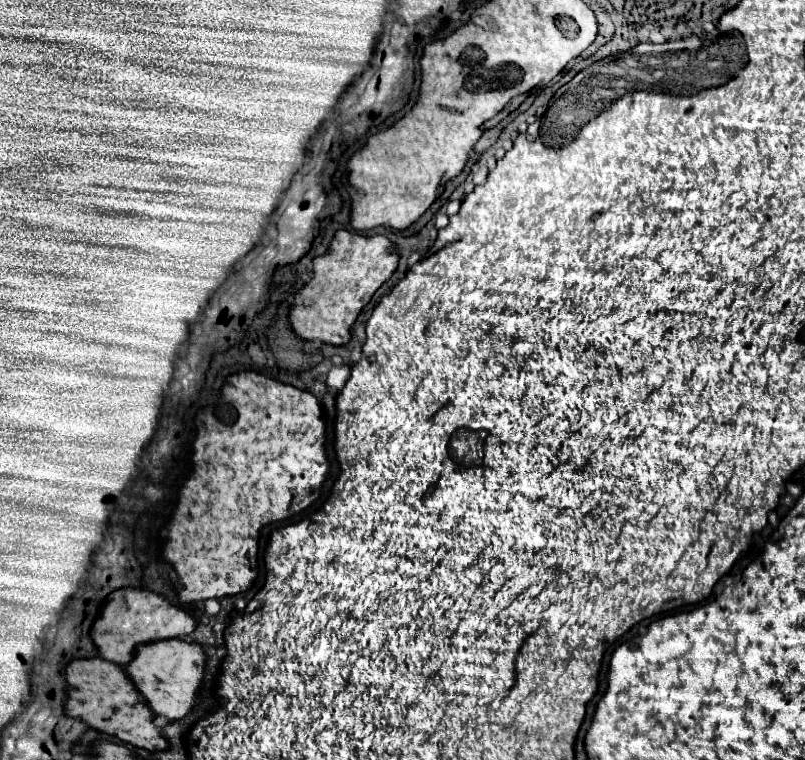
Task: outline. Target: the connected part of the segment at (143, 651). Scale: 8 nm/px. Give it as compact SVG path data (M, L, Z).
M173 639L159 641L153 645L141 645L141 649L137 649L137 657L125 667L125 671L137 681L137 689L145 693L149 707L157 715L165 715L175 721L183 719L195 709L197 695L201 693L205 681L205 663L207 653L199 643Z

